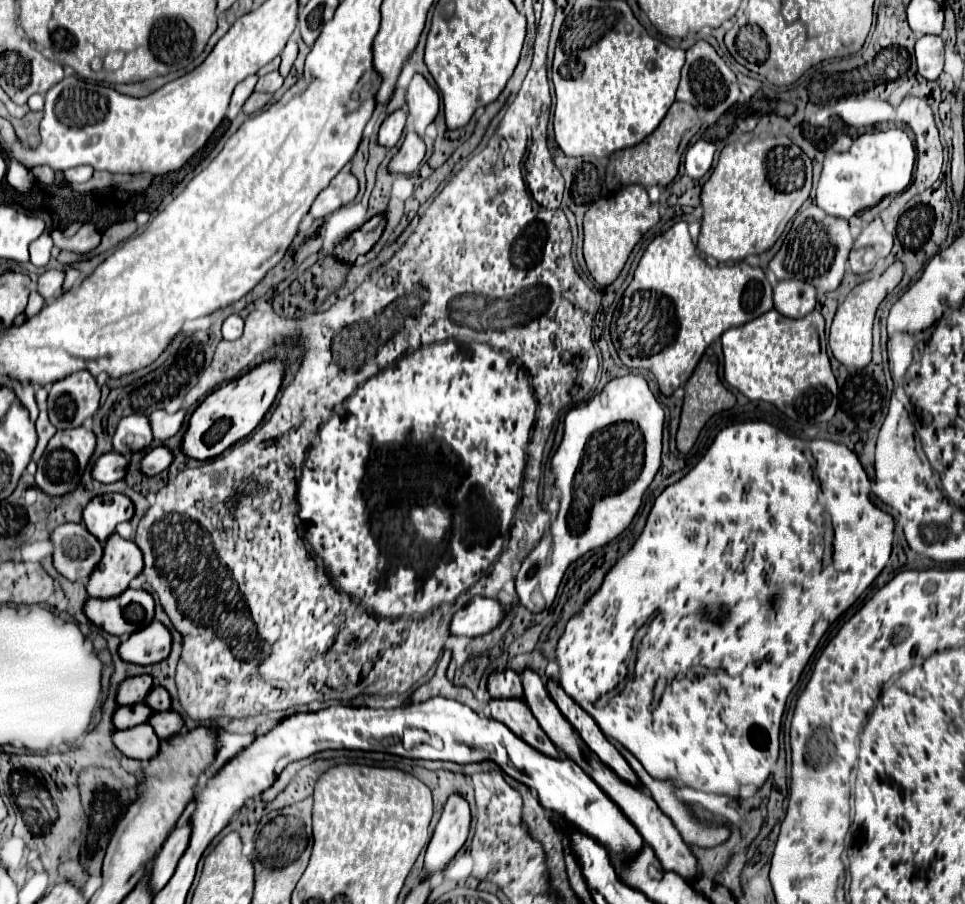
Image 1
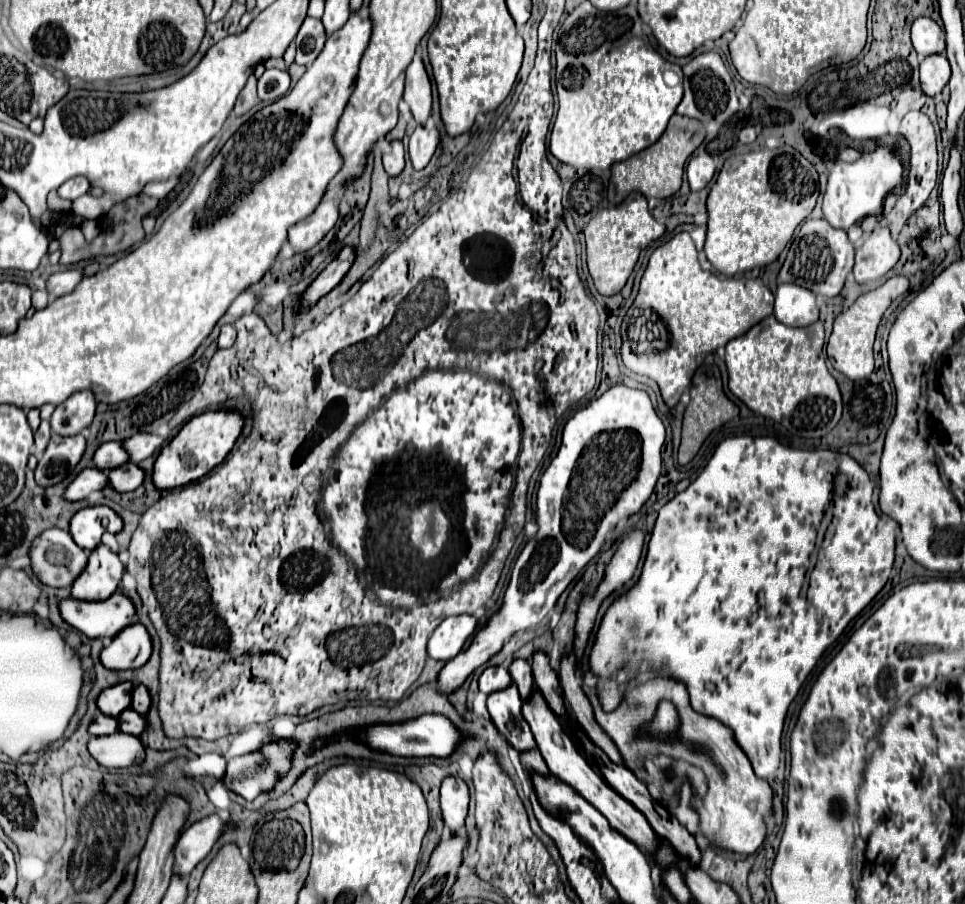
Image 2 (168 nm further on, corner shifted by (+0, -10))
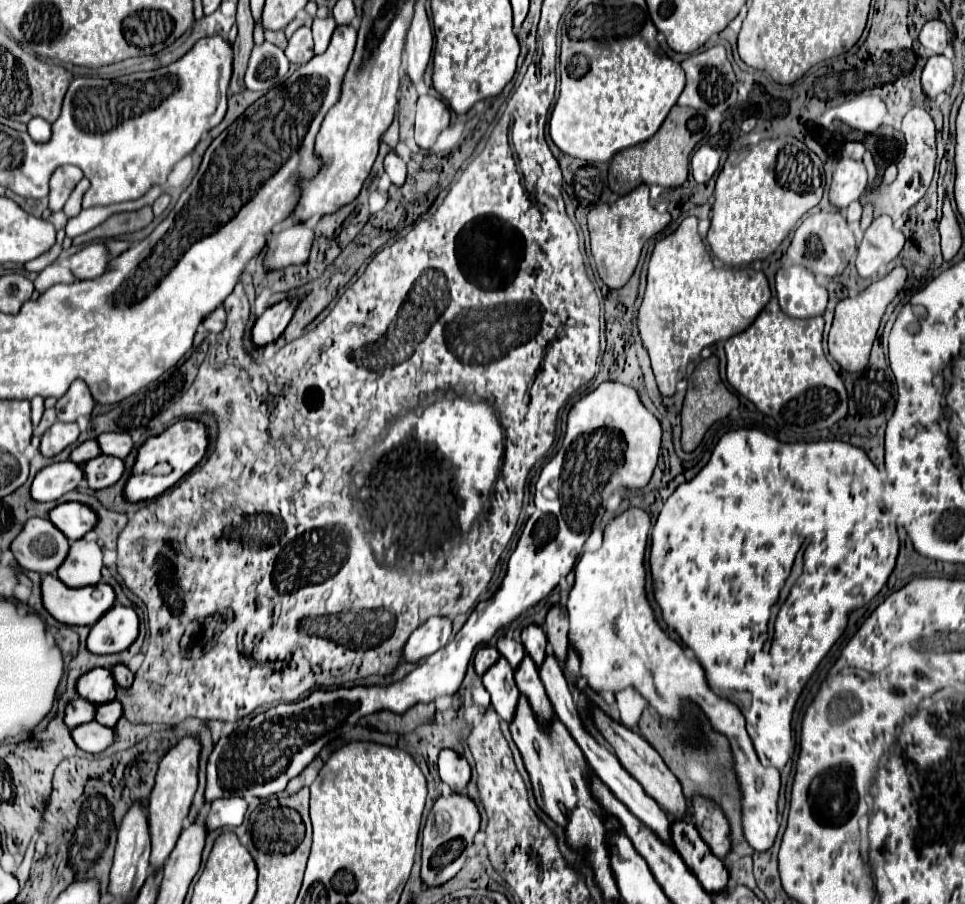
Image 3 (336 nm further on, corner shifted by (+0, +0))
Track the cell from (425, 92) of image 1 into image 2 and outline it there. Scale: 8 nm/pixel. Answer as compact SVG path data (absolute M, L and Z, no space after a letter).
M420 50L416 52L412 64L406 70L406 90L404 90L404 100L408 102L414 120L424 126L426 120L432 114L432 92L430 92L430 80L422 64Z

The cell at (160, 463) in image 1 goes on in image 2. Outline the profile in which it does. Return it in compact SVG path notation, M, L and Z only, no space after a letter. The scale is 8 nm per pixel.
M128 462L128 464L108 472L108 478L110 478L110 484L112 484L114 490L118 490L118 492L132 492L138 486L142 486L144 470L138 464Z

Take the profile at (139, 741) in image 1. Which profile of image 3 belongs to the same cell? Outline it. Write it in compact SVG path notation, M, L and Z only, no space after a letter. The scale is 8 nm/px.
M90 722L90 724L82 724L78 728L72 728L70 736L80 750L92 752L92 754L106 750L106 746L110 746L114 742L112 728L102 726L98 722Z

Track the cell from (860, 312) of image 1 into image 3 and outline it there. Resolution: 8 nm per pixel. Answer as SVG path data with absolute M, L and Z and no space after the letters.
M896 266L886 278L870 284L864 292L860 292L854 298L844 298L838 302L836 312L834 312L834 322L830 328L830 336L828 336L828 350L830 356L848 372L860 372L866 368L868 364L868 356L870 356L870 348L876 340L876 332L878 332L878 324L884 316L886 306L896 298L896 294L904 288L906 282L906 268Z

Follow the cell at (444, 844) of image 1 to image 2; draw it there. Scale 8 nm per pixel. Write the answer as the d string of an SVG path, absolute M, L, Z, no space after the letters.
M448 776L442 782L440 790L442 816L448 834L456 834L464 828L464 820L468 816L468 786L460 778Z

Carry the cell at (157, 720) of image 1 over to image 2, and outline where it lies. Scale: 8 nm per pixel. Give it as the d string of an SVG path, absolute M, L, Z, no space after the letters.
M126 710L126 714L118 716L120 722L120 732L128 734L144 734L148 730L148 720L144 716L138 716L134 710Z

